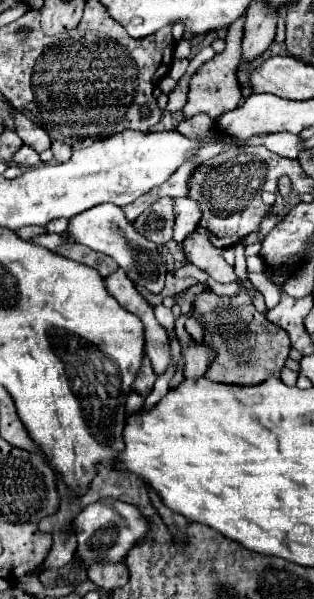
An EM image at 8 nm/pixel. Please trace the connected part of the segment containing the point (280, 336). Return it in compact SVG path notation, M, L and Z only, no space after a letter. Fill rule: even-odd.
M239 285L239 293L233 297L217 295L215 291L205 289L199 295L195 295L193 309L197 315L201 315L201 323L205 327L203 343L217 353L205 373L207 379L233 385L257 385L281 373L291 349L289 335L253 307L253 301L243 285ZM211 335L229 335L229 337L225 337L223 343L219 345Z

